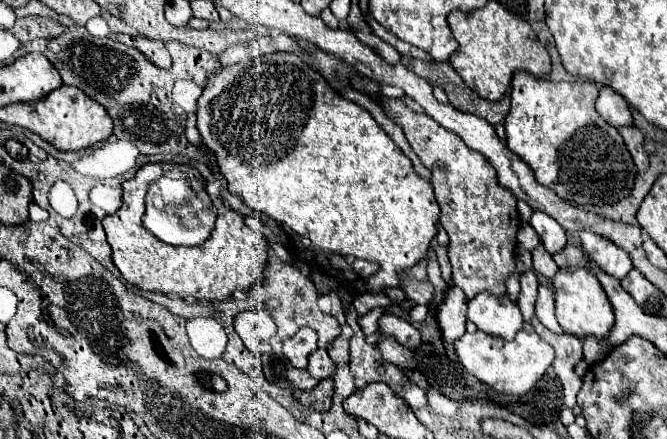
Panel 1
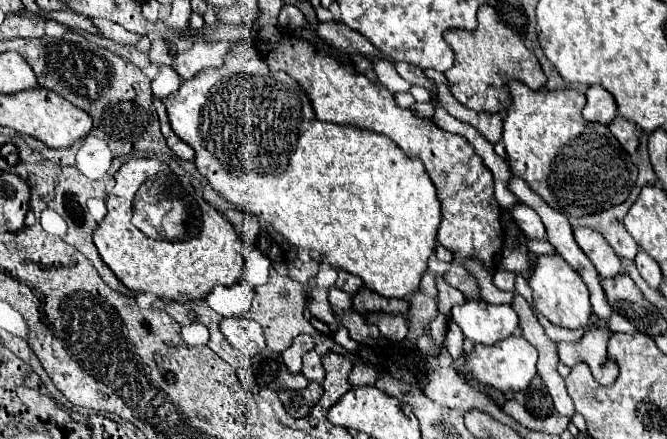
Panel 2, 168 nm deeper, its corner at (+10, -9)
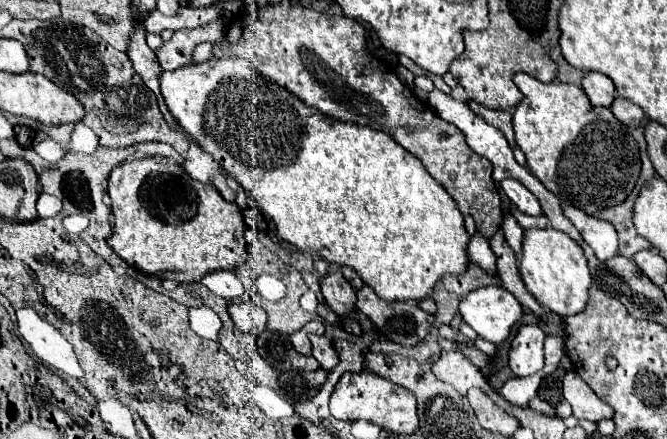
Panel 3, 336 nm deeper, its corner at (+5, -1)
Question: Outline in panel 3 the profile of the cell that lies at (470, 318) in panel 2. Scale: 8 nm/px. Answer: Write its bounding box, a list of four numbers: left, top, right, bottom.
[459,286,523,344]

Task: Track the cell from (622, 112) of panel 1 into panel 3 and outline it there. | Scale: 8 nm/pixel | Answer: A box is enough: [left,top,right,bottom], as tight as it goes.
[581,72,617,106]

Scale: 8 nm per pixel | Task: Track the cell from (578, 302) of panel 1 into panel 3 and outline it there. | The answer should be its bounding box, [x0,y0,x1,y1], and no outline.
[519,228,591,316]

